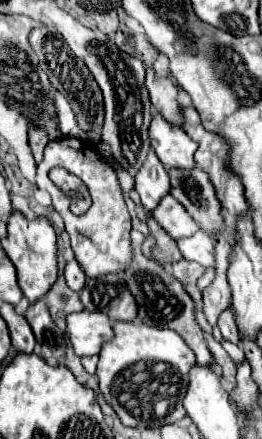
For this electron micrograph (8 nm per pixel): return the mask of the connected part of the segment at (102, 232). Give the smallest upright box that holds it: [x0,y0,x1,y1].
[35,139,131,279]

